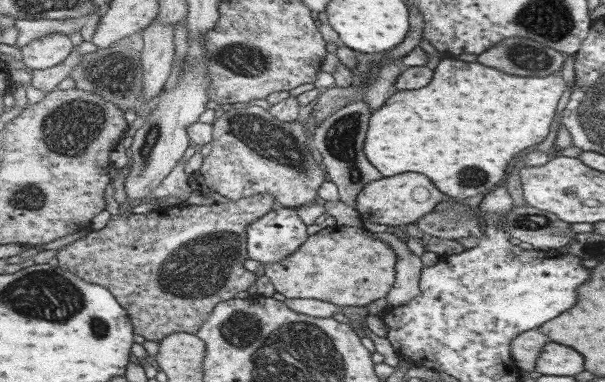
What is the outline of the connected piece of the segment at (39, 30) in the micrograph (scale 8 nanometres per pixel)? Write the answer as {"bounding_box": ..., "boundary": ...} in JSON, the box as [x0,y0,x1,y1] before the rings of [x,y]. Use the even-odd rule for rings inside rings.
{"bounding_box":[16,19,78,49],"boundary":[[[19,19],[16,21],[19,37],[16,47],[21,49],[36,39],[54,33],[73,33],[78,31],[78,22],[74,19]]]}

